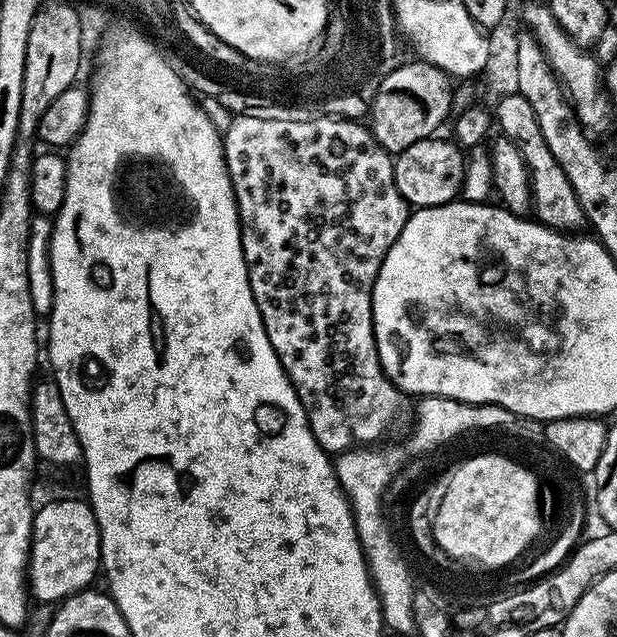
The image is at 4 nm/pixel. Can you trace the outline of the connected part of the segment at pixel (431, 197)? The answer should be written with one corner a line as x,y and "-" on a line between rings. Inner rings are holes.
441,137
424,138
396,155
393,179
410,207
441,206
444,202
454,201
458,197
467,158
456,141
448,142

